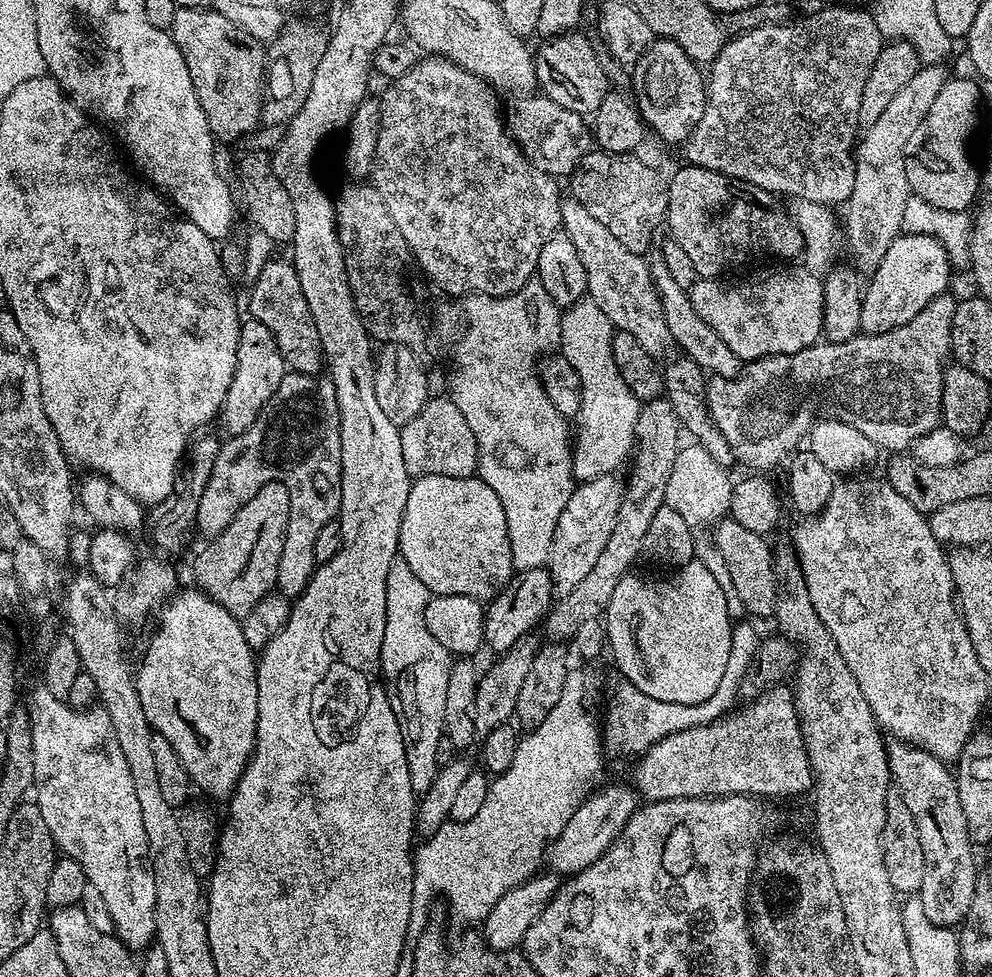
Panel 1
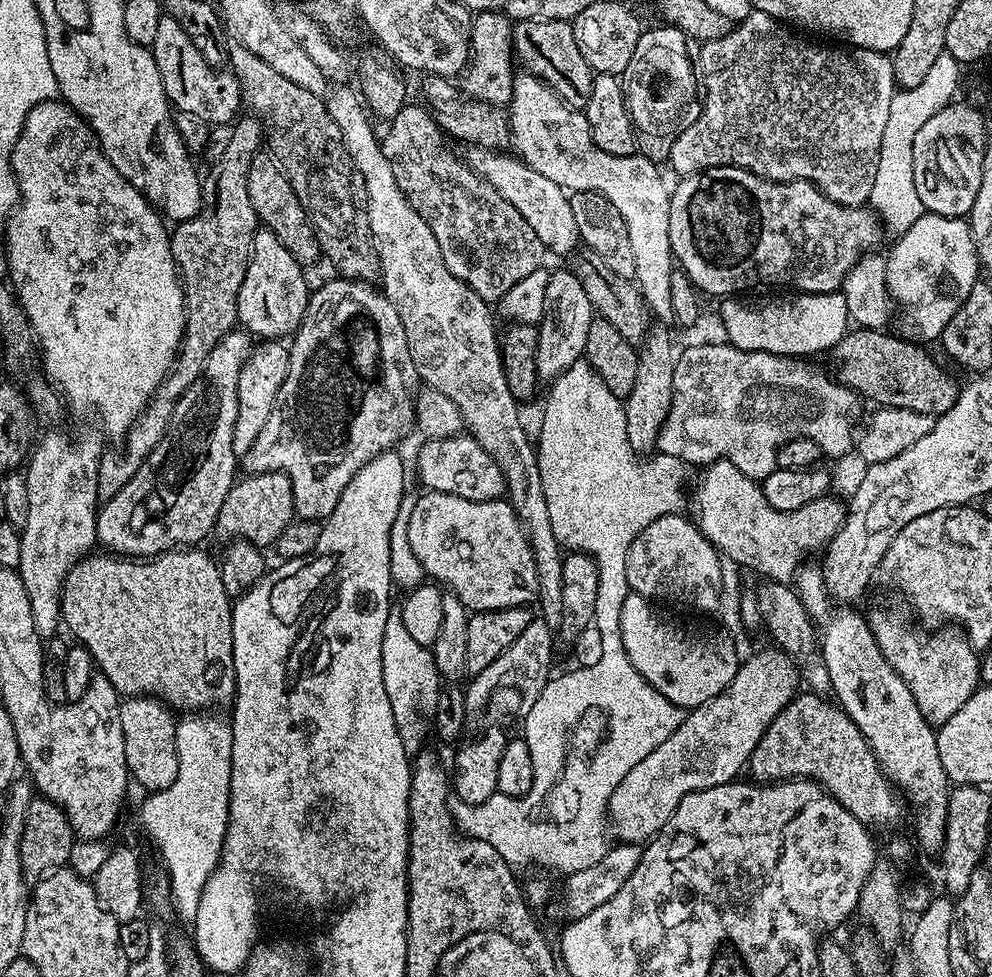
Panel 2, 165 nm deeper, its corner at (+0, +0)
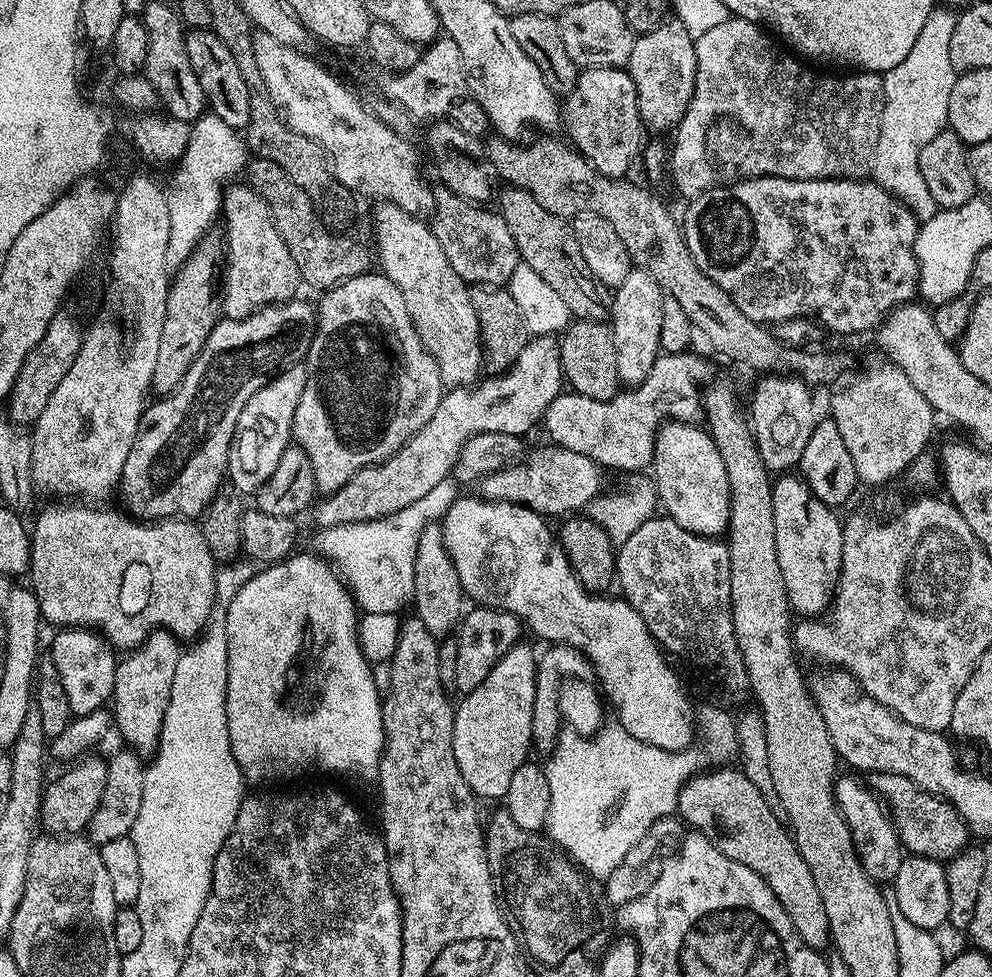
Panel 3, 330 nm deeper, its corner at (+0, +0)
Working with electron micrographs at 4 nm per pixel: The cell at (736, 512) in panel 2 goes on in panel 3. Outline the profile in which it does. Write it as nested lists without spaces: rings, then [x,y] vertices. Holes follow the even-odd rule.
[[[665,422],[659,425],[654,453],[654,487],[659,507],[669,520],[678,522],[682,530],[720,538],[728,530],[728,507],[732,497],[730,482],[726,478],[726,462],[722,462],[722,454],[718,454],[718,446],[714,446],[707,431],[696,426],[692,422]]]

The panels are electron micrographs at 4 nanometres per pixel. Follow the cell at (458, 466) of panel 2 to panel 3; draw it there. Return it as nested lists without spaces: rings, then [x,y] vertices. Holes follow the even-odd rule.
[[[559,446],[540,448],[532,457],[521,459],[496,472],[486,472],[479,477],[479,495],[486,500],[501,500],[507,504],[521,504],[545,517],[563,517],[587,509],[588,505],[601,495],[600,475],[602,469],[588,456]]]

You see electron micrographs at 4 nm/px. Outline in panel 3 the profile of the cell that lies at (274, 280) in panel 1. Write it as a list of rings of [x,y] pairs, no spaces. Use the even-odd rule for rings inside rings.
[[[236,183],[222,196],[222,218],[224,216],[224,224],[228,227],[226,271],[222,276],[222,312],[230,320],[253,316],[267,304],[284,304],[302,288],[300,271],[298,266],[294,266],[294,258],[290,258],[290,250],[286,250],[286,242],[282,242],[282,234],[278,234],[274,226],[268,203],[247,183]]]

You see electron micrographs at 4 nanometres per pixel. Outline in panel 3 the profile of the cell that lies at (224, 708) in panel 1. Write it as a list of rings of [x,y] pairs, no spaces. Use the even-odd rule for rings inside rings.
[[[52,502],[49,508],[44,508],[36,516],[36,528],[31,529],[32,537],[32,562],[30,565],[30,587],[32,593],[36,595],[36,601],[40,607],[40,615],[45,621],[52,624],[60,624],[64,628],[87,628],[95,630],[112,645],[113,649],[131,650],[143,642],[151,632],[163,630],[176,637],[181,642],[191,642],[200,635],[208,626],[208,621],[212,618],[212,610],[217,607],[216,599],[216,573],[218,571],[218,561],[213,558],[212,552],[208,548],[208,543],[203,531],[196,528],[191,519],[169,518],[155,522],[141,522],[135,518],[129,518],[123,511],[115,512],[108,506],[89,506],[84,502]]]

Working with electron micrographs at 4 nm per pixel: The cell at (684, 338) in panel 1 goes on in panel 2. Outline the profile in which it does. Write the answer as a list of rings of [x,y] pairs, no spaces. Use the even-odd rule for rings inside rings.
[[[524,70],[513,79],[512,98],[506,105],[509,130],[511,132],[510,148],[519,159],[531,170],[536,170],[543,176],[556,182],[569,193],[601,192],[622,214],[622,222],[626,222],[626,234],[630,234],[630,250],[634,253],[634,283],[644,295],[644,303],[657,321],[672,320],[670,306],[670,274],[678,271],[674,263],[672,247],[670,246],[670,202],[672,194],[669,185],[664,185],[664,176],[659,172],[657,161],[639,154],[619,156],[606,154],[594,142],[594,134],[590,134],[590,122],[584,117],[583,111],[571,106],[552,91],[552,87]]]

